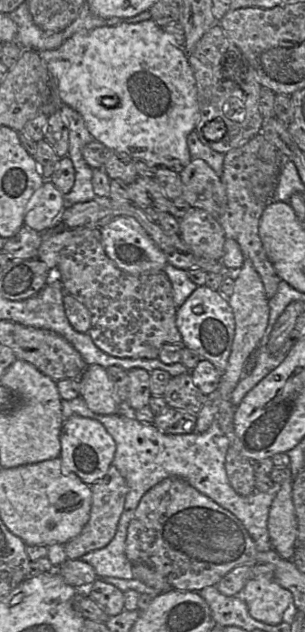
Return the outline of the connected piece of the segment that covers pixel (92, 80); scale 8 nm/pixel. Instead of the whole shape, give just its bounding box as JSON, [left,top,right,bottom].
[37,20,199,170]

